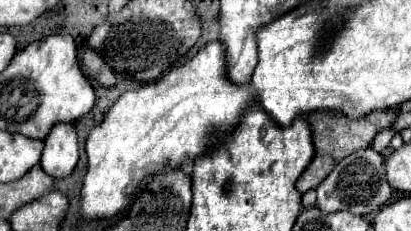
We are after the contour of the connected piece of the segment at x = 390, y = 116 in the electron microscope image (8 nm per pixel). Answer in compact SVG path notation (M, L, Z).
M373 111L365 117L361 117L359 121L351 121L347 117L337 117L333 113L311 113L307 115L307 123L311 127L311 133L313 133L313 143L315 143L315 155L313 155L313 161L311 165L303 171L303 175L299 177L297 181L297 191L299 193L305 193L309 189L315 189L331 171L333 167L343 159L347 157L349 153L357 151L357 149L365 149L371 145L373 137L381 131L381 129L387 129L395 119L395 111Z

